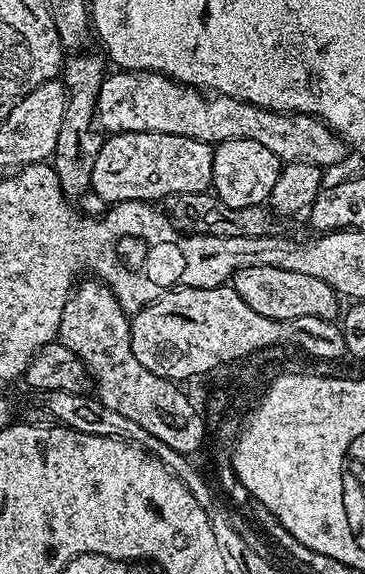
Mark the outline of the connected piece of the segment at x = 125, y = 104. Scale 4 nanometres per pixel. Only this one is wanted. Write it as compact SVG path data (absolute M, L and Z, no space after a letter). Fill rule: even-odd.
M110 71L99 90L95 123L105 134L179 134L179 138L195 138L210 146L247 138L267 146L271 154L281 159L282 165L307 162L322 170L339 163L347 153L345 141L316 116L272 112L230 96L206 95L162 72Z

